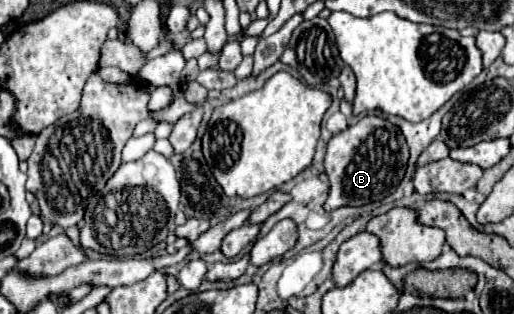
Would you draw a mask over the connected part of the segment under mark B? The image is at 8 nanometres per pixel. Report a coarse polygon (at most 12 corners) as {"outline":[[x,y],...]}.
{"outline":[[375,115],[333,135],[325,211],[383,201],[409,151]]}

